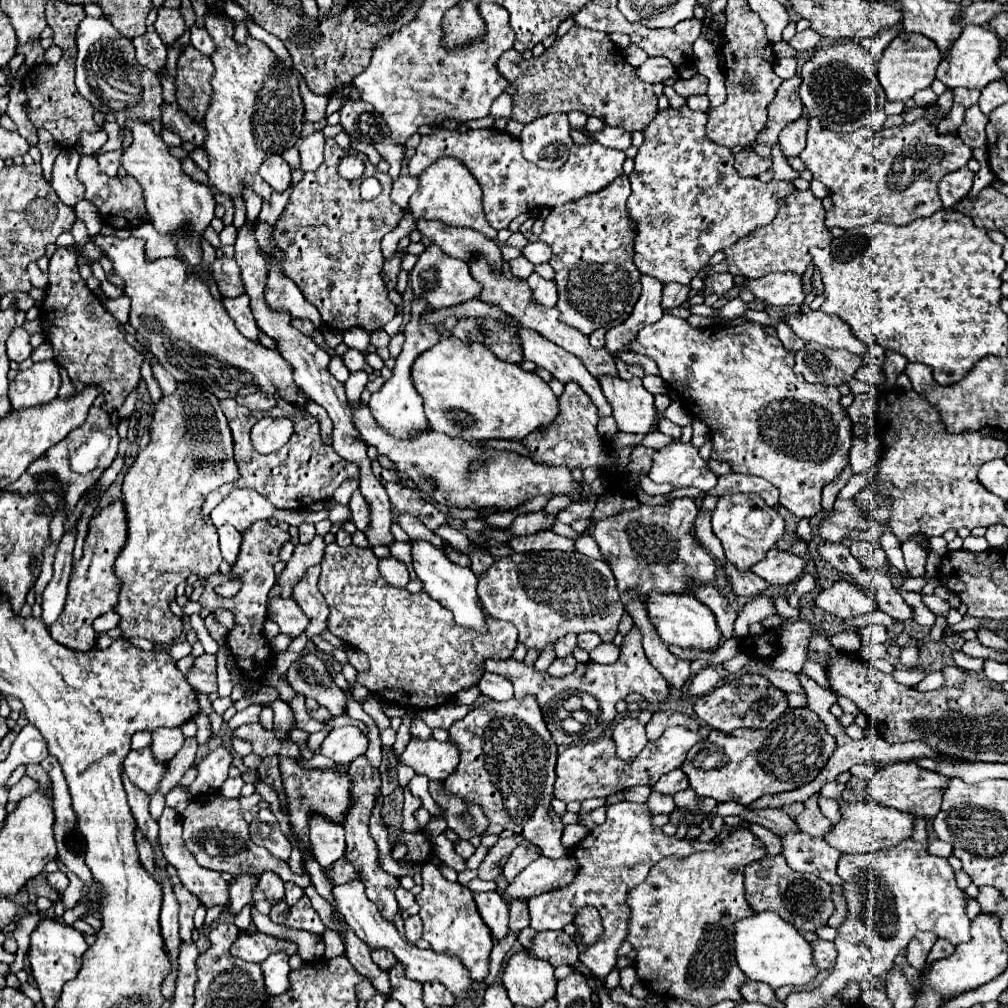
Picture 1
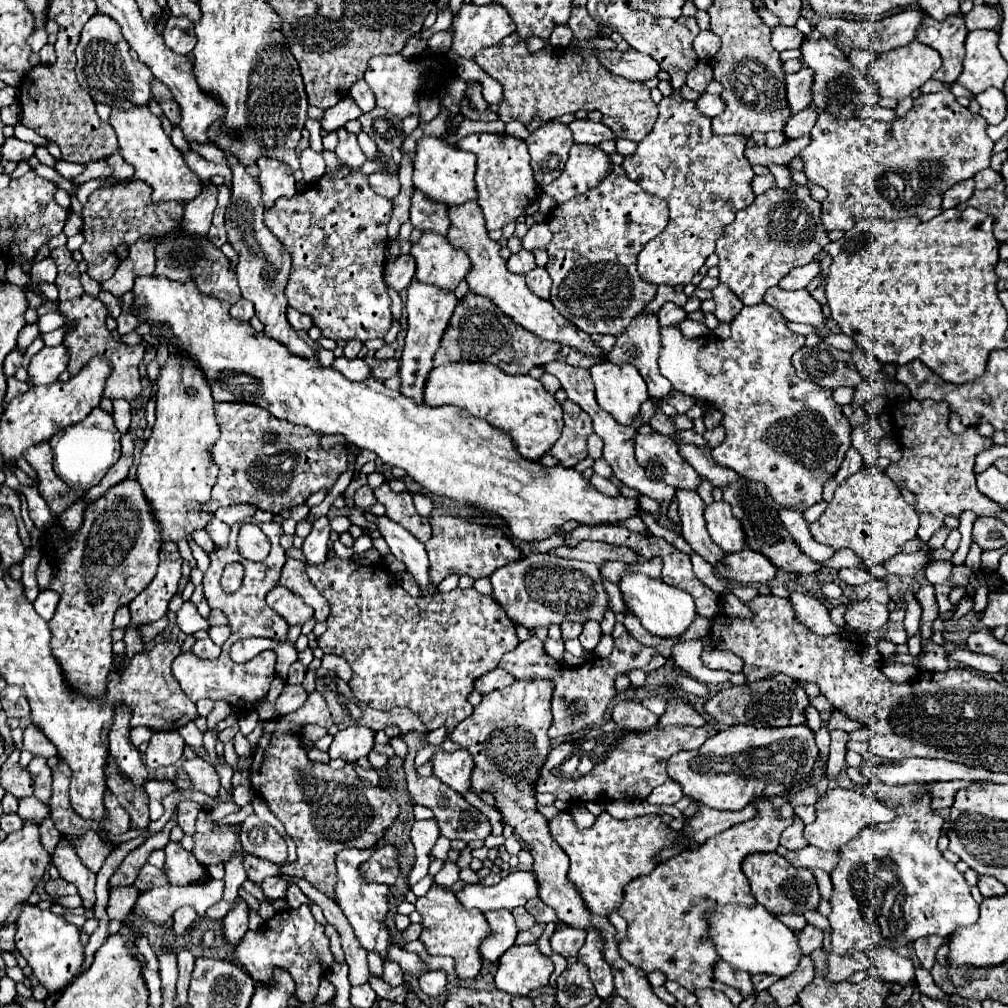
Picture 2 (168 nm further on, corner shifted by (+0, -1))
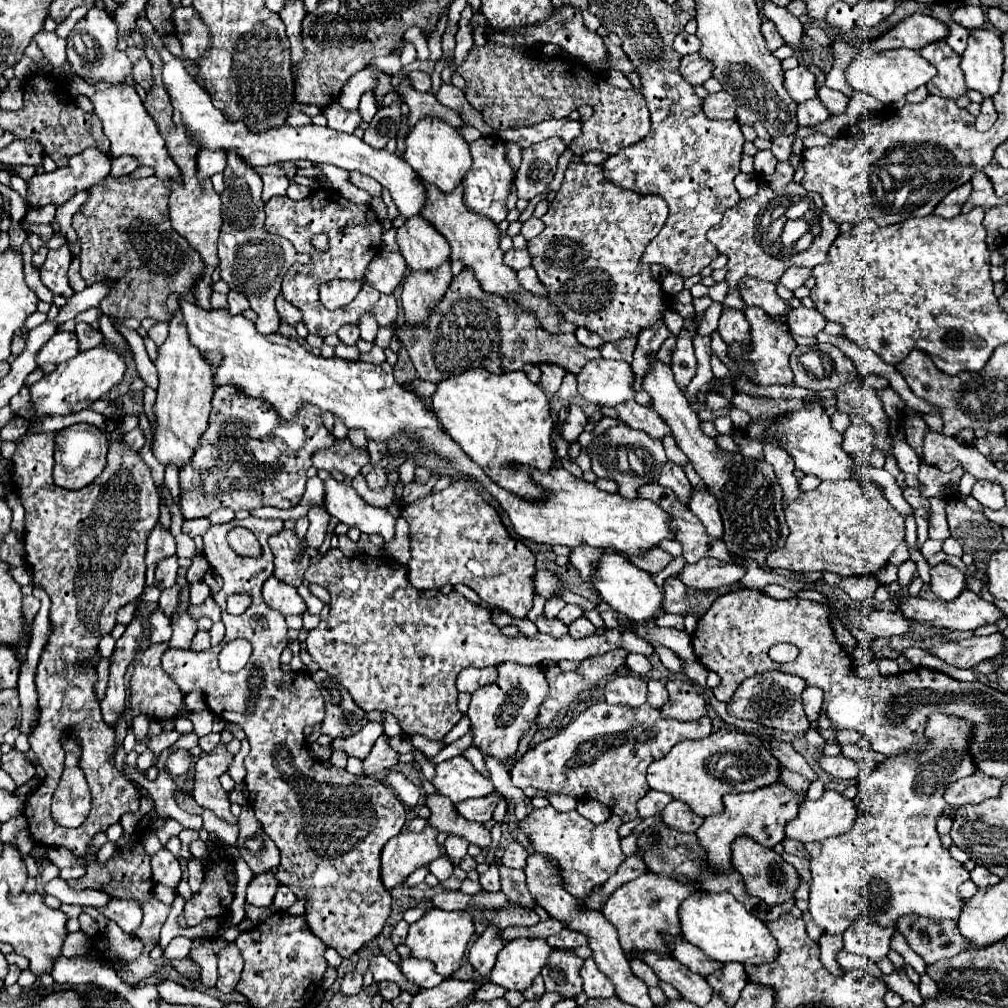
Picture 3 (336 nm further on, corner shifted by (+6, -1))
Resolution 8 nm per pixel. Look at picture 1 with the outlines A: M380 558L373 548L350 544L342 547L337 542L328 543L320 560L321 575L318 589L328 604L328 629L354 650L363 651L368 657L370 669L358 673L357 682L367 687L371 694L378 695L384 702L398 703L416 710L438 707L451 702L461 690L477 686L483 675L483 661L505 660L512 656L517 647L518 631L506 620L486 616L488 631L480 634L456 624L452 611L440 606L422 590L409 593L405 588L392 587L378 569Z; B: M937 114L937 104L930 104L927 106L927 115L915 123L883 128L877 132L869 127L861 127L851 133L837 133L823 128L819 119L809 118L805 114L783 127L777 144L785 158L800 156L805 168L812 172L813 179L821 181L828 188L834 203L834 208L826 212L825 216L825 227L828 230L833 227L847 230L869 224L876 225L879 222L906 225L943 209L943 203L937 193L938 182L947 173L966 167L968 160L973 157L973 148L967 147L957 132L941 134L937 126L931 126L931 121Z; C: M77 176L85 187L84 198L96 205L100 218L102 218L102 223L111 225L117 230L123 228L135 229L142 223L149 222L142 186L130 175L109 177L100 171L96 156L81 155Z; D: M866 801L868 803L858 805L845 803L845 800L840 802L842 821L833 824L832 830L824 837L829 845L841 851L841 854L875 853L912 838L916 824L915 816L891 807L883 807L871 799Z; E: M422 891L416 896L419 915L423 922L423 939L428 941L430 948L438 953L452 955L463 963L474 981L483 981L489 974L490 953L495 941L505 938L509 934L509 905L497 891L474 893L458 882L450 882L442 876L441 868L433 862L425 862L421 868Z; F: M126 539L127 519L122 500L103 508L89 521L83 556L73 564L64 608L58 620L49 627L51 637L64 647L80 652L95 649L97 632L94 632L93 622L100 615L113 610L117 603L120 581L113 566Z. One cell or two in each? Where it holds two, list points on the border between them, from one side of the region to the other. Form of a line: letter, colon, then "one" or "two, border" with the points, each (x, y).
A: one
B: two, border (808, 117), (806, 119), (805, 146), (799, 155)
C: one
D: one
E: two, border (473, 894), (472, 898), (475, 907), (495, 940)
F: one

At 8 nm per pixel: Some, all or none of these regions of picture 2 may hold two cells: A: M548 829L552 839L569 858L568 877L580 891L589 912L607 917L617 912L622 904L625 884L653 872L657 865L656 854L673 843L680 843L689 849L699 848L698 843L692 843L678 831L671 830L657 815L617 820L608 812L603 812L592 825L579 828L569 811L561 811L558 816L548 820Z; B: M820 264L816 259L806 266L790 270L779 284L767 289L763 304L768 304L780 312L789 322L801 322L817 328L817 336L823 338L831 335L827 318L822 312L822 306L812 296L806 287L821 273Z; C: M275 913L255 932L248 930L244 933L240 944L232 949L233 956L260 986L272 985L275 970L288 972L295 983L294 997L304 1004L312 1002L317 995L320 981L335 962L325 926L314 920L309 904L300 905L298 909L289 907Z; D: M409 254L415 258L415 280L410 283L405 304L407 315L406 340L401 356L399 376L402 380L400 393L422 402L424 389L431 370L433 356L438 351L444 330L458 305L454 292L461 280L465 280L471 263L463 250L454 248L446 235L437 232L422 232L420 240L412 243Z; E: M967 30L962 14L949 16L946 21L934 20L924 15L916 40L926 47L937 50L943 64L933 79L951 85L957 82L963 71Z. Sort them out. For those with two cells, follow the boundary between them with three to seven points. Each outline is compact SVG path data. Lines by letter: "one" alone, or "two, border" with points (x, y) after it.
A: one
B: two, border (777, 285), (788, 290), (805, 289)
C: one
D: two, border (415, 279), (438, 286), (442, 290), (453, 292)
E: one

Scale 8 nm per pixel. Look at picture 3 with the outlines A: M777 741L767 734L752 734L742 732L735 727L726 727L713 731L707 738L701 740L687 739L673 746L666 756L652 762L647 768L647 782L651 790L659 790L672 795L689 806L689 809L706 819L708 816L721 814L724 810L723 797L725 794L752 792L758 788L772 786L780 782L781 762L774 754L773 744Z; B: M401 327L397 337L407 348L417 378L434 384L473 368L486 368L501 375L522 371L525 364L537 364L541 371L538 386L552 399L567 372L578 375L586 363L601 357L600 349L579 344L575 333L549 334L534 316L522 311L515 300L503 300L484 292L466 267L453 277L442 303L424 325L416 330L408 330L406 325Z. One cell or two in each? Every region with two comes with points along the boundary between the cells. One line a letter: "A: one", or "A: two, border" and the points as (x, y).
A: one
B: two, border (538, 364), (554, 363), (567, 371)

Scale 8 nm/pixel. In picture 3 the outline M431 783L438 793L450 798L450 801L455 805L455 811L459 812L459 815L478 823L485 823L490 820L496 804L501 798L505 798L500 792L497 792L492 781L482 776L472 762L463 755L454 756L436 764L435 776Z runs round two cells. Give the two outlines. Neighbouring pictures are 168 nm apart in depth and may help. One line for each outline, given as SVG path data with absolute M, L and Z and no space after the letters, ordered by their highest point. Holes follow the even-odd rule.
M463 755L436 764L431 783L438 793L448 796L454 805L466 799L497 792L492 781L482 776Z
M493 792L488 796L466 799L455 804L455 811L467 820L485 823L492 818L496 804L501 798L505 798L500 792Z

